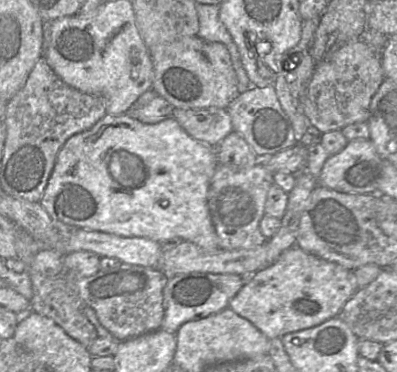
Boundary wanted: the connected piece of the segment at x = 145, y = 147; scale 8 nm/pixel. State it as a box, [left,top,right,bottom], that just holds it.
[39,114,218,250]

